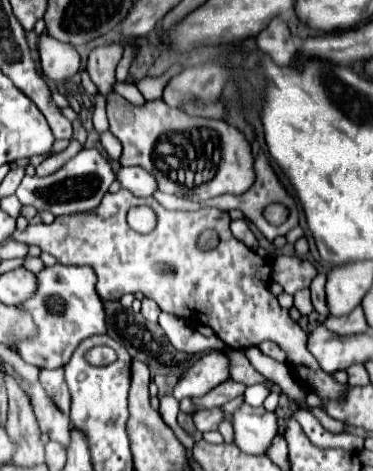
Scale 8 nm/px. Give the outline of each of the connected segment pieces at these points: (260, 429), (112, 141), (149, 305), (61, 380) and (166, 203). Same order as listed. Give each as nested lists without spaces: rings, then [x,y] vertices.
[[[247,403],[233,413],[233,427],[237,447],[249,455],[267,453],[273,437],[279,433],[275,413],[269,413],[263,407],[251,407]]]
[[[111,131],[101,133],[101,143],[103,143],[103,147],[105,147],[105,151],[107,151],[107,155],[111,159],[119,159],[121,157],[121,143],[117,141],[117,137],[113,137]]]
[[[143,297],[141,315],[143,315],[145,319],[149,319],[151,323],[157,323],[157,317],[159,317],[159,313],[161,313],[161,309],[157,307],[157,303],[155,303],[155,301],[151,301],[151,299],[147,299],[147,297]]]
[[[43,369],[39,373],[39,383],[41,387],[45,389],[45,393],[49,393],[49,399],[67,415],[69,413],[69,403],[71,403],[71,397],[69,397],[69,389],[67,389],[67,383],[65,383],[65,375],[63,375],[63,369]]]
[[[157,191],[153,195],[163,207],[167,209],[187,209],[187,211],[195,211],[195,209],[201,209],[203,203],[193,203],[193,201],[187,201],[185,197],[175,197],[175,195],[165,195],[161,191]]]

